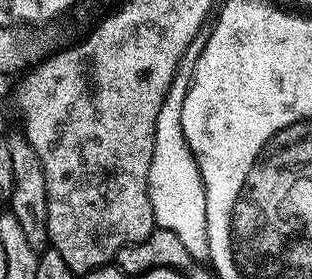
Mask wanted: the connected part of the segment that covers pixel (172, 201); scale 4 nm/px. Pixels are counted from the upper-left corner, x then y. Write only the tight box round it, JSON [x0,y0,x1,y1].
[148,26,210,262]

